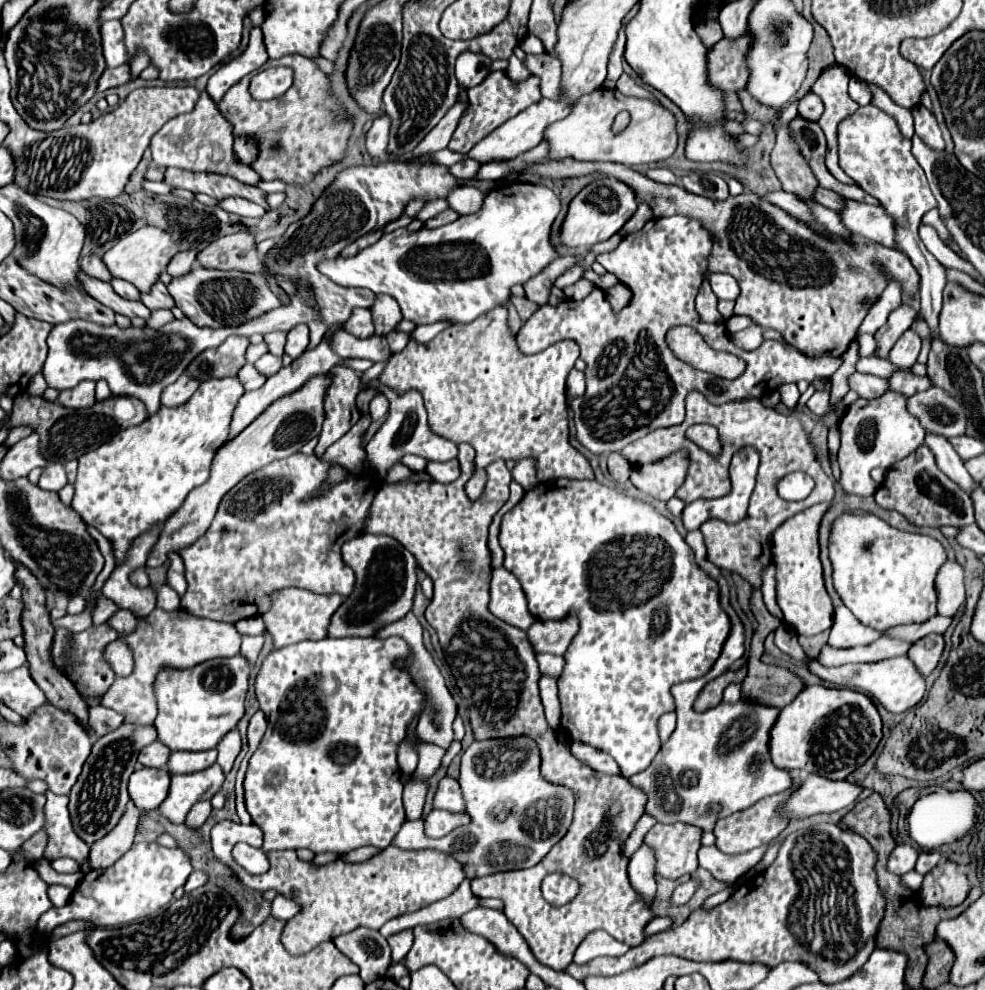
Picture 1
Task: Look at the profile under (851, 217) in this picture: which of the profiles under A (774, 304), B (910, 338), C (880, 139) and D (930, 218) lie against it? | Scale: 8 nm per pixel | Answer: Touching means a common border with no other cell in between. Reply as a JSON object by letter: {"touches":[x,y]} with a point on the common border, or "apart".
{"A":{"touches":[875,242]},"B":"apart","C":{"touches":[893,220]},"D":"apart"}

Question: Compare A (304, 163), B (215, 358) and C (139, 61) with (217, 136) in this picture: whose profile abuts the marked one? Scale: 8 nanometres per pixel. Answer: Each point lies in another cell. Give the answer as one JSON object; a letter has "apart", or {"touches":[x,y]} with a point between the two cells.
{"A":{"touches":[225,119]},"B":"apart","C":"apart"}

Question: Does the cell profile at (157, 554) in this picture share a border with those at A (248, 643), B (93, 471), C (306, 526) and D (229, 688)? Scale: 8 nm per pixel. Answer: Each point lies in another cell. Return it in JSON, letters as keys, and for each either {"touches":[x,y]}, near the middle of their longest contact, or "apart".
{"A":"apart","B":{"touches":[198,484]},"C":{"touches":[227,493]},"D":"apart"}

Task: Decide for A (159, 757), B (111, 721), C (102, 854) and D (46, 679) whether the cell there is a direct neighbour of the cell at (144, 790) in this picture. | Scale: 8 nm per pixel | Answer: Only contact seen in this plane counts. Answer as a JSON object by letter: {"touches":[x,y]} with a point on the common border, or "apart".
{"A":{"touches":[155,767]},"B":"apart","C":{"touches":[135,805]},"D":"apart"}

